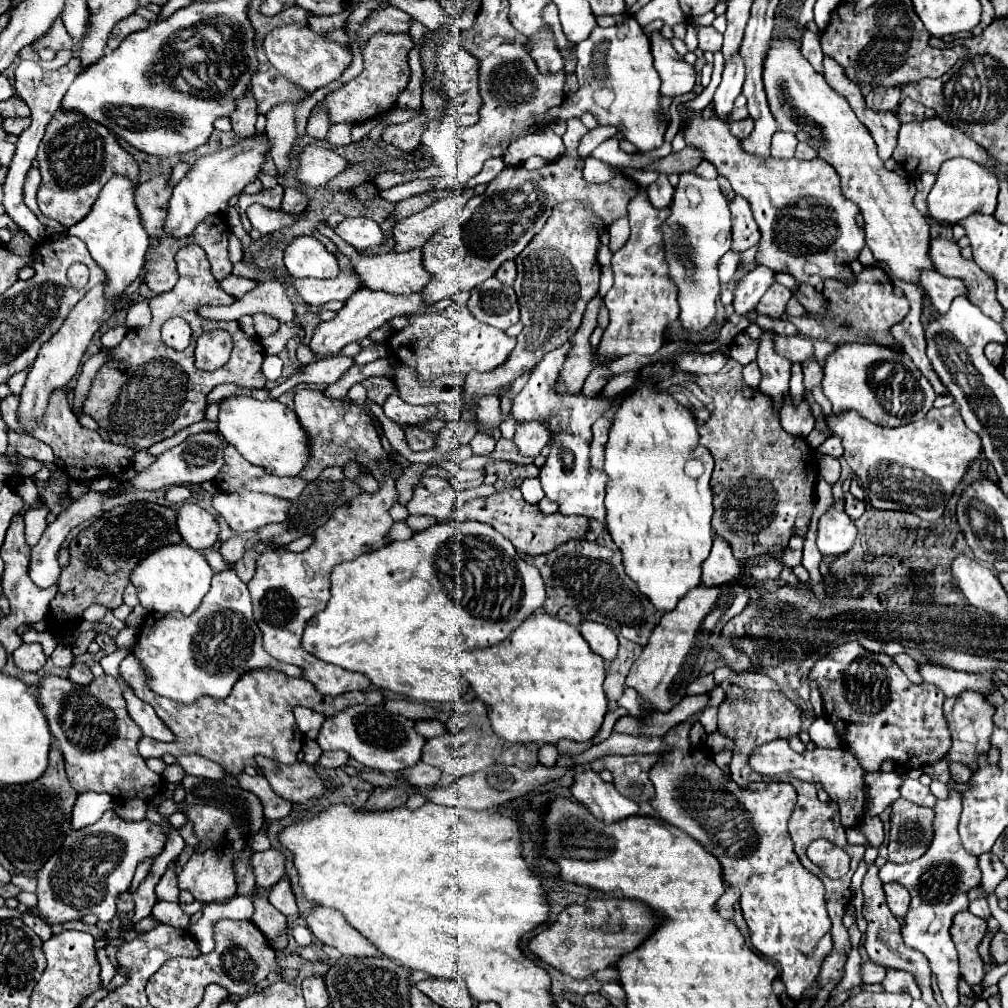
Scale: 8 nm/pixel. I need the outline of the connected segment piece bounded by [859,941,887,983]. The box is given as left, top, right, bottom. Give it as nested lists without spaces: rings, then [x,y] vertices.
[[[860,942],[859,953],[863,960],[861,965],[861,977],[863,977],[863,983],[881,983],[887,969],[881,967],[880,964],[873,962],[868,956],[863,942]]]

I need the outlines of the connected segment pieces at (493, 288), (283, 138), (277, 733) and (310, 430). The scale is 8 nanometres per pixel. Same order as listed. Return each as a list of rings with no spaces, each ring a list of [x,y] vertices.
[[[487,279],[483,285],[477,285],[471,291],[467,309],[479,321],[485,321],[497,329],[509,329],[519,321],[517,297],[511,287],[505,287],[501,281]]]
[[[277,105],[265,117],[267,135],[271,139],[271,157],[275,161],[277,175],[283,177],[289,171],[289,155],[295,145],[295,105]]]
[[[127,655],[121,661],[119,675],[133,687],[133,693],[141,701],[149,703],[157,711],[157,715],[167,723],[167,727],[175,733],[173,743],[161,743],[144,736],[139,741],[139,753],[143,759],[163,757],[165,753],[171,753],[173,757],[201,755],[205,759],[219,763],[229,775],[239,775],[245,769],[245,765],[251,765],[257,770],[258,775],[263,776],[262,770],[253,761],[255,755],[265,755],[285,765],[297,761],[297,753],[301,751],[303,745],[303,733],[299,731],[293,717],[293,709],[297,705],[319,711],[325,717],[333,717],[335,713],[341,713],[343,707],[355,703],[377,705],[383,699],[381,691],[375,689],[361,693],[345,693],[343,697],[337,699],[325,697],[317,693],[317,689],[305,679],[293,679],[279,671],[251,671],[233,685],[229,697],[199,699],[197,703],[185,707],[183,703],[173,703],[173,699],[161,699],[159,695],[153,695],[149,687],[145,687],[145,679],[141,679],[141,667],[137,667],[137,659],[133,659],[133,655]]]
[[[305,387],[295,393],[295,413],[311,439],[311,459],[305,465],[305,471],[301,471],[303,479],[313,481],[317,479],[317,475],[321,475],[323,467],[343,467],[351,459],[367,465],[373,471],[375,479],[381,479],[381,471],[375,469],[375,461],[385,459],[387,451],[381,447],[371,417],[361,407],[343,399],[331,399],[321,389]]]

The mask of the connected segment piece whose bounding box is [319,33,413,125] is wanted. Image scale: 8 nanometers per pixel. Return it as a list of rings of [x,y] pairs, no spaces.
[[[395,33],[395,35],[373,35],[363,47],[363,63],[365,69],[349,83],[341,85],[337,91],[331,91],[319,103],[331,123],[363,123],[367,119],[375,119],[381,113],[395,107],[399,93],[409,83],[409,63],[407,53],[413,49],[413,39],[409,33]]]

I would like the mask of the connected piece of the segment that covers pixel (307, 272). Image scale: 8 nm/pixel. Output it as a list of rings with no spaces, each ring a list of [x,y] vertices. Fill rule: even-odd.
[[[297,237],[285,249],[285,267],[295,279],[329,279],[339,275],[335,255],[315,237]]]

